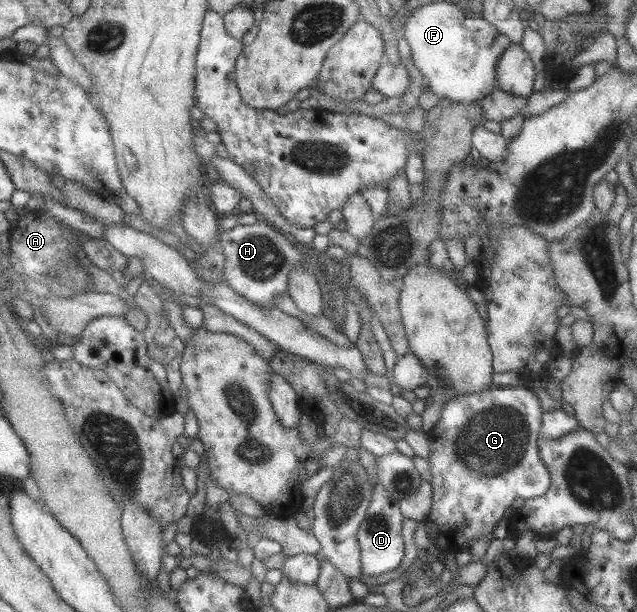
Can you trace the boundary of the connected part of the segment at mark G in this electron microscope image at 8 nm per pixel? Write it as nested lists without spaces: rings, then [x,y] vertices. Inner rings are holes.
[[[520,381],[517,386],[507,385],[505,387],[500,387],[493,385],[488,390],[460,395],[454,399],[449,399],[445,404],[443,404],[441,418],[431,429],[431,432],[428,433],[429,440],[431,440],[430,456],[428,459],[429,465],[431,465],[431,478],[433,478],[433,502],[431,509],[429,509],[427,518],[422,523],[427,526],[427,530],[432,537],[431,540],[434,540],[435,544],[438,544],[439,548],[441,548],[441,556],[444,559],[450,560],[458,551],[469,550],[471,546],[473,546],[473,542],[479,540],[479,538],[483,538],[483,536],[492,540],[494,538],[493,530],[495,530],[497,522],[499,522],[501,518],[507,516],[513,500],[517,500],[517,498],[524,498],[525,500],[543,496],[547,492],[547,489],[551,487],[551,476],[549,470],[545,467],[545,464],[539,455],[537,446],[537,440],[542,436],[543,413],[544,410],[541,408],[535,392],[529,390],[529,388],[525,388],[523,381]]]

